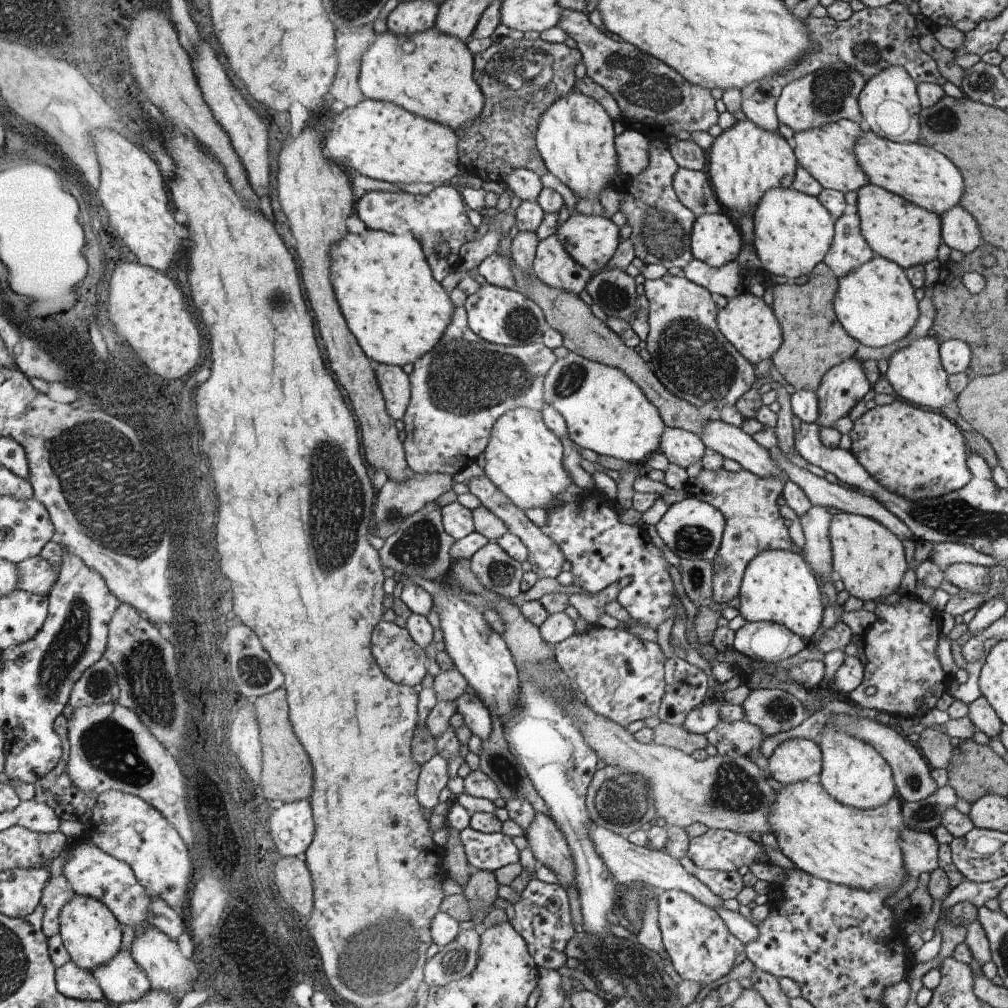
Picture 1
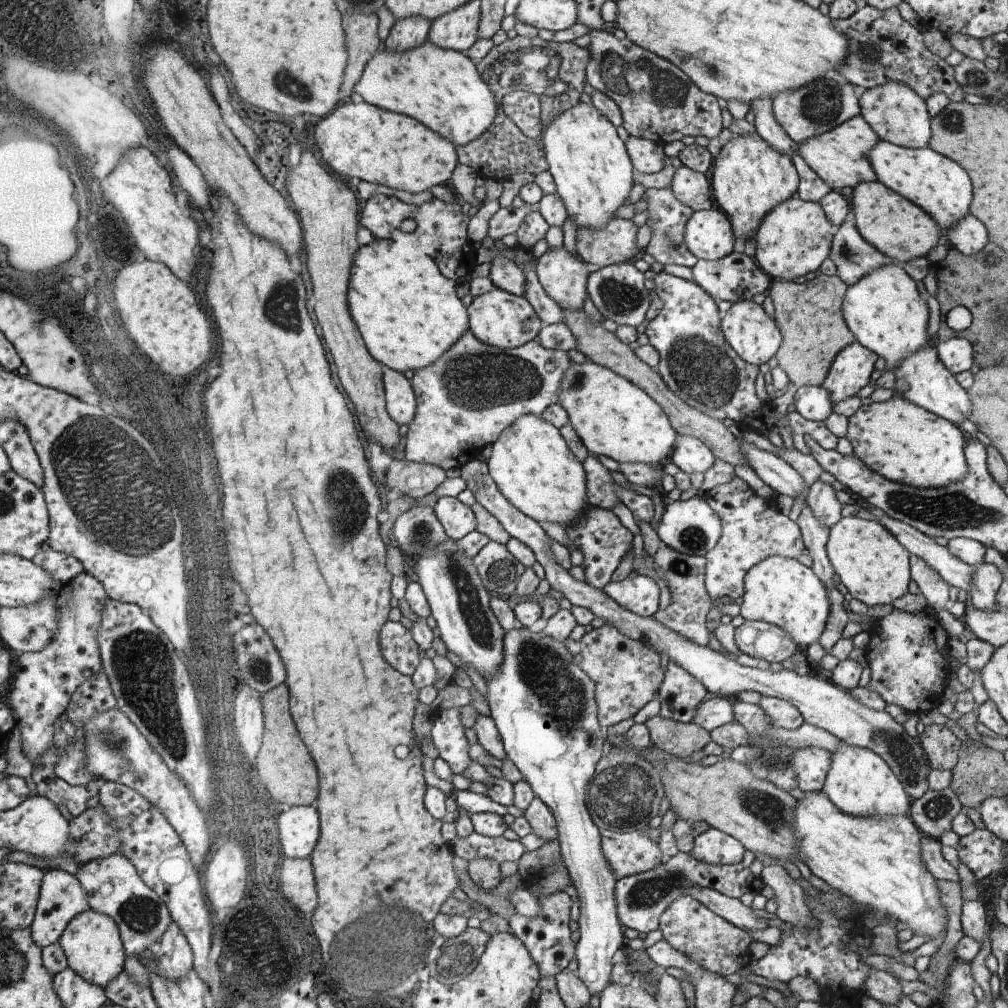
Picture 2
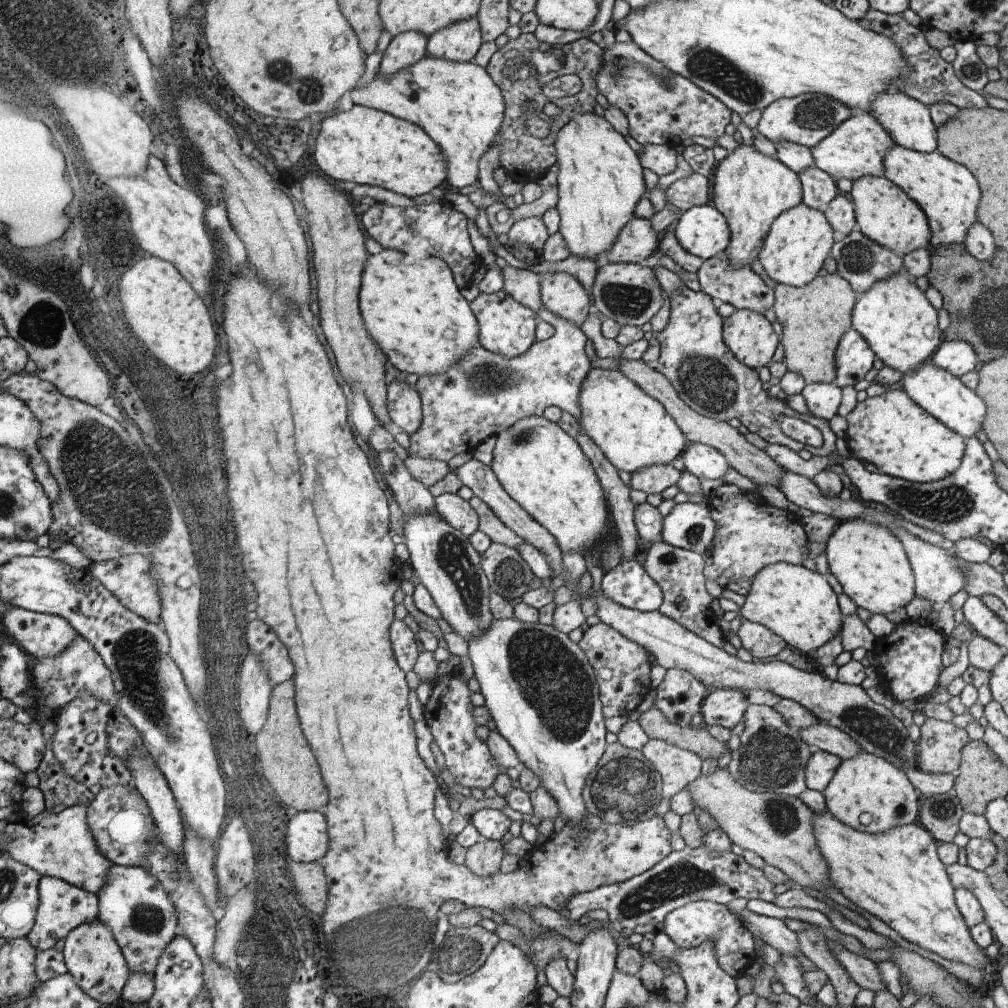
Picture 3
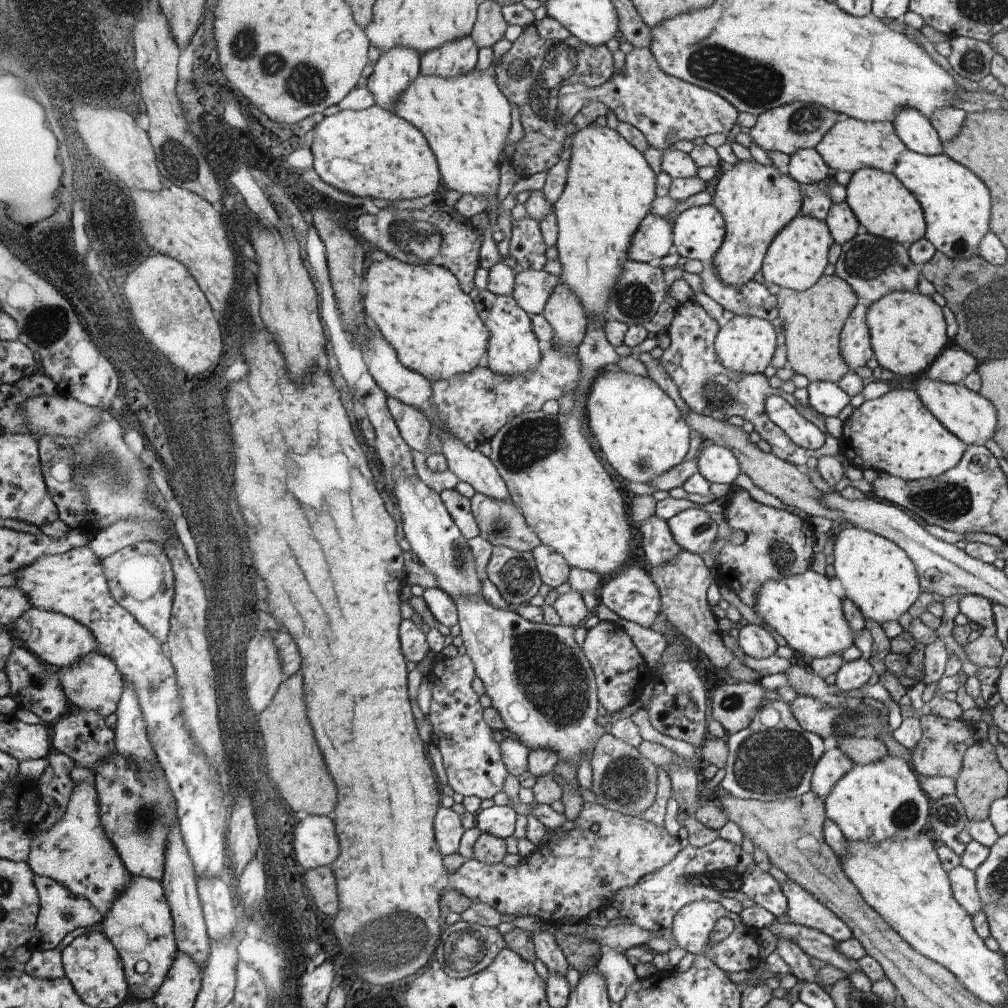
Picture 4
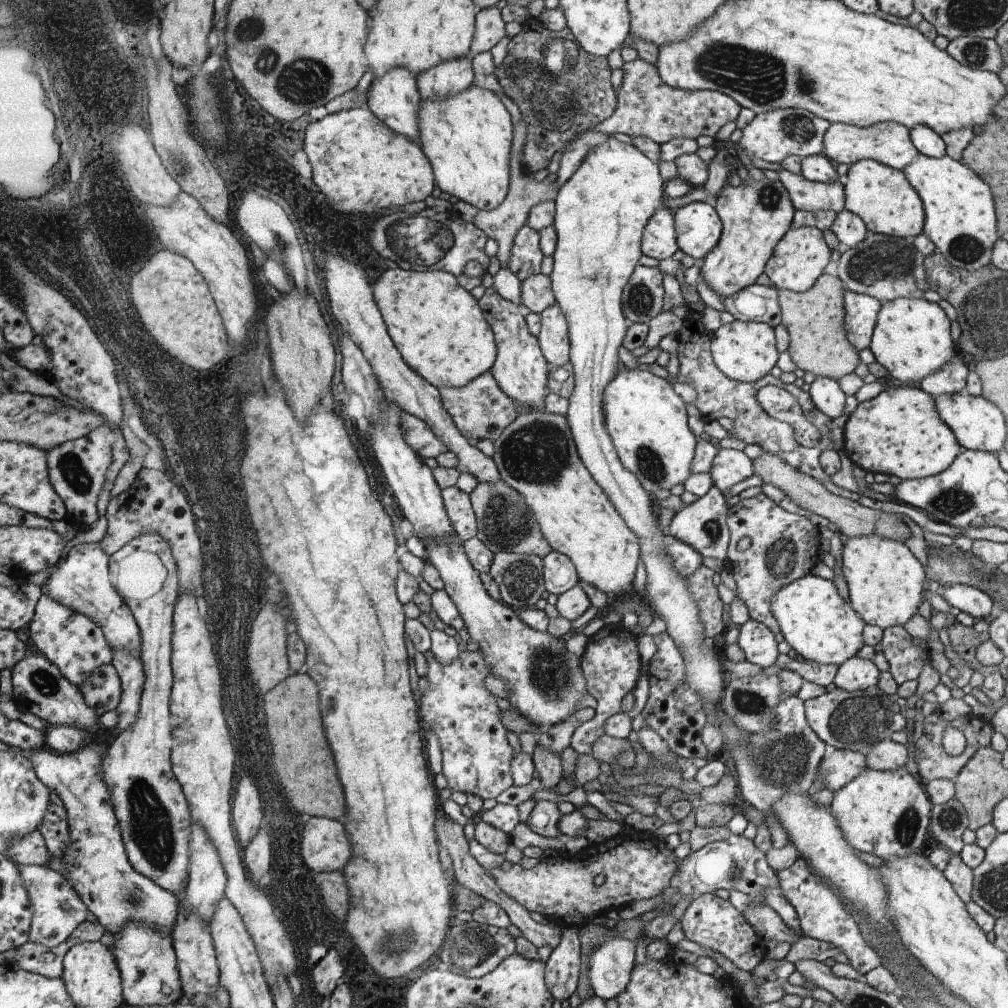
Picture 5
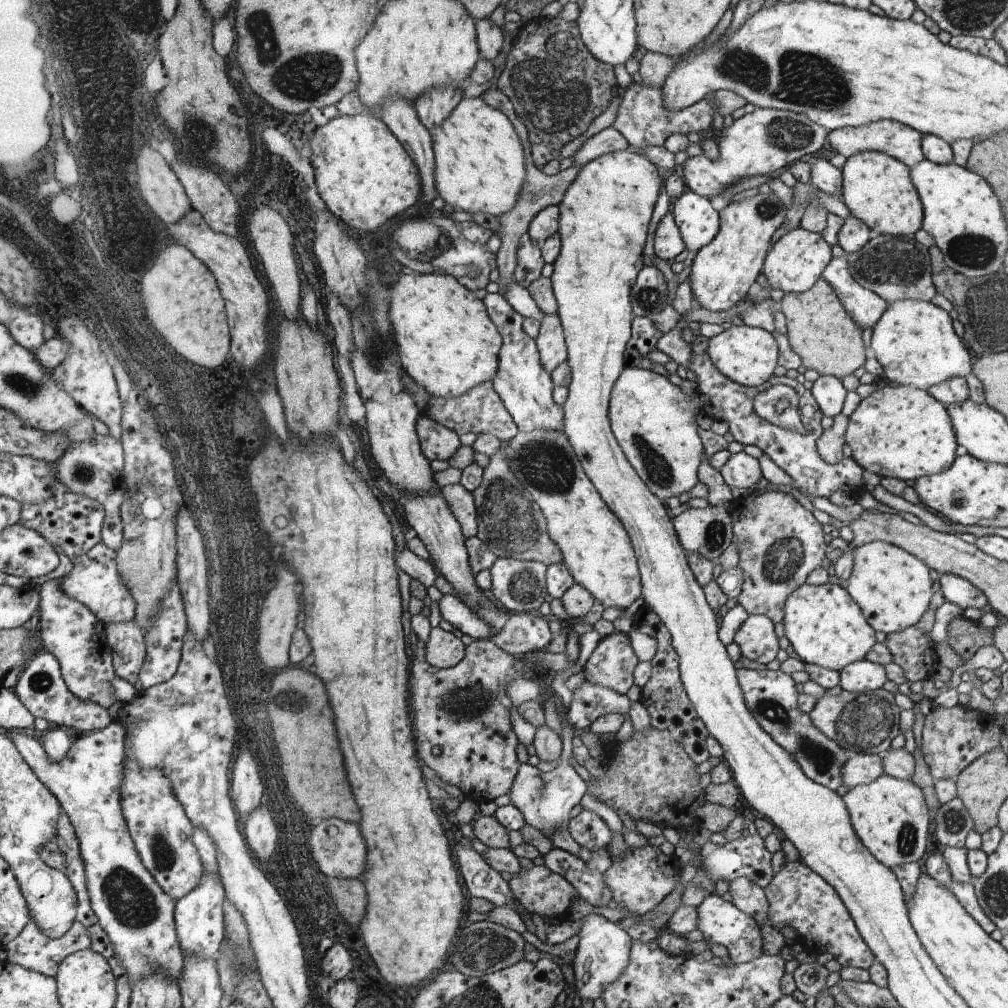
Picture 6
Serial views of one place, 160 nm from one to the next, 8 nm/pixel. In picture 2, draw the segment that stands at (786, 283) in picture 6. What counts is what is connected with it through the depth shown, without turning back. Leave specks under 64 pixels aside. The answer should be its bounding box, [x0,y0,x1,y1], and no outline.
[755,192,836,281]

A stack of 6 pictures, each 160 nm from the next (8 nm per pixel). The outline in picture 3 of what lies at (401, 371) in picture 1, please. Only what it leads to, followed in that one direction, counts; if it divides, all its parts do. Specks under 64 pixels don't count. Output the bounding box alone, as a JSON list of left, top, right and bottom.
[388,373,424,436]

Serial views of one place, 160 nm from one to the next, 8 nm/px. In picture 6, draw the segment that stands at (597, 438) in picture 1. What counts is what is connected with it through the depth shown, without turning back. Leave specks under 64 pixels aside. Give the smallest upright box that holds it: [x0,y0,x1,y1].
[609,366,704,502]

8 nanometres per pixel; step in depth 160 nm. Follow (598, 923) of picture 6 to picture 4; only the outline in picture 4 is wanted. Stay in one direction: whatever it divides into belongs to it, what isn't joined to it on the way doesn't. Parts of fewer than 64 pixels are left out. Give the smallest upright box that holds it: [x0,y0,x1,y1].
[597,948,638,1004]

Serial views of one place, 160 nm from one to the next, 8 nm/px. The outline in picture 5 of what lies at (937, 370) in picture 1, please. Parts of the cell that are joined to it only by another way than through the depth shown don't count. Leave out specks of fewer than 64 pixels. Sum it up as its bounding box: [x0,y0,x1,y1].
[934,392,1007,454]

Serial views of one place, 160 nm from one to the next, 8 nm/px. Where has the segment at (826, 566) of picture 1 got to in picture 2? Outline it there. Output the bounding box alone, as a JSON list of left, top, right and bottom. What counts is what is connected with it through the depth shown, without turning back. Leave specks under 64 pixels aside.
[805,479,843,527]

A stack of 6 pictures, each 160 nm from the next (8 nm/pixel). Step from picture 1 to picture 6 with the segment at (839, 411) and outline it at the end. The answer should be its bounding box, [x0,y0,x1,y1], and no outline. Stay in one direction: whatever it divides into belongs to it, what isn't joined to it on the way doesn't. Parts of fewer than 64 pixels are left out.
[822,256,887,332]

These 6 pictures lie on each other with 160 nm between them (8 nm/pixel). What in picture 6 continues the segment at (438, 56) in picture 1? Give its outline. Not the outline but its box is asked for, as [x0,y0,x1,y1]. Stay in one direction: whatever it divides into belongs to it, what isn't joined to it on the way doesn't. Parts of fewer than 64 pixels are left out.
[432,97,526,218]

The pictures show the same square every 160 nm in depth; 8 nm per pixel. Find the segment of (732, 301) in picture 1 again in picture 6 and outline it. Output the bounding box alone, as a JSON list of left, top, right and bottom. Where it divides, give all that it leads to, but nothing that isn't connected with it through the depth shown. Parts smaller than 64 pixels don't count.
[706,326,779,387]

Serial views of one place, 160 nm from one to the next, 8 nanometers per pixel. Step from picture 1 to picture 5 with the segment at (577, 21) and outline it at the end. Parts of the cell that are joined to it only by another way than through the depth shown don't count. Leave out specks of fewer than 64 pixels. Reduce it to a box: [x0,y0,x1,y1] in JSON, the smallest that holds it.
[594,58,741,144]

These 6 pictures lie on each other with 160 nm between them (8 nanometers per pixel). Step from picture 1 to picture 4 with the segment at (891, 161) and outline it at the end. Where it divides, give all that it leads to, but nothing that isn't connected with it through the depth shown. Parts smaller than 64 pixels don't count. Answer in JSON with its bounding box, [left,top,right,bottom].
[894,149,992,260]

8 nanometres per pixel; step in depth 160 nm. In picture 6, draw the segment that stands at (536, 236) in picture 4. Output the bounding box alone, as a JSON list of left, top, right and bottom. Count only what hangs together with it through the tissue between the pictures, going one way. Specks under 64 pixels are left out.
[513,232,545,289]

